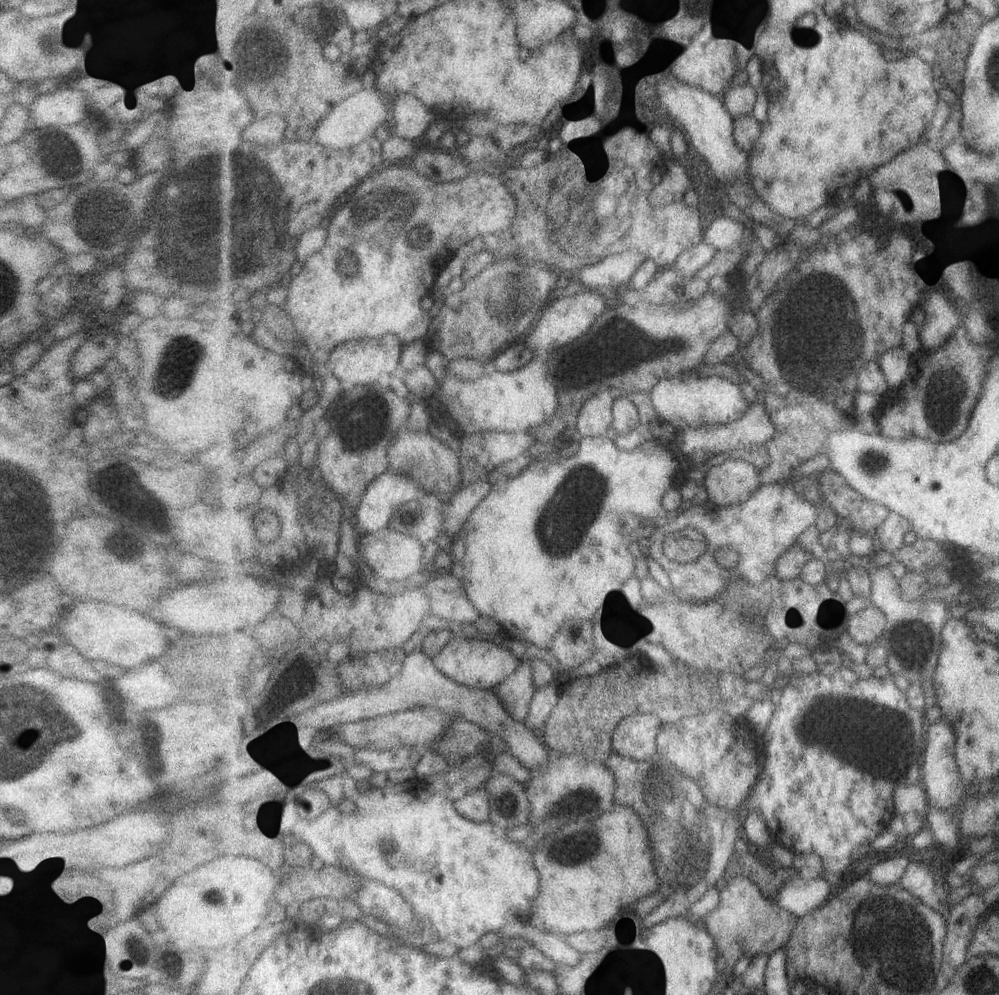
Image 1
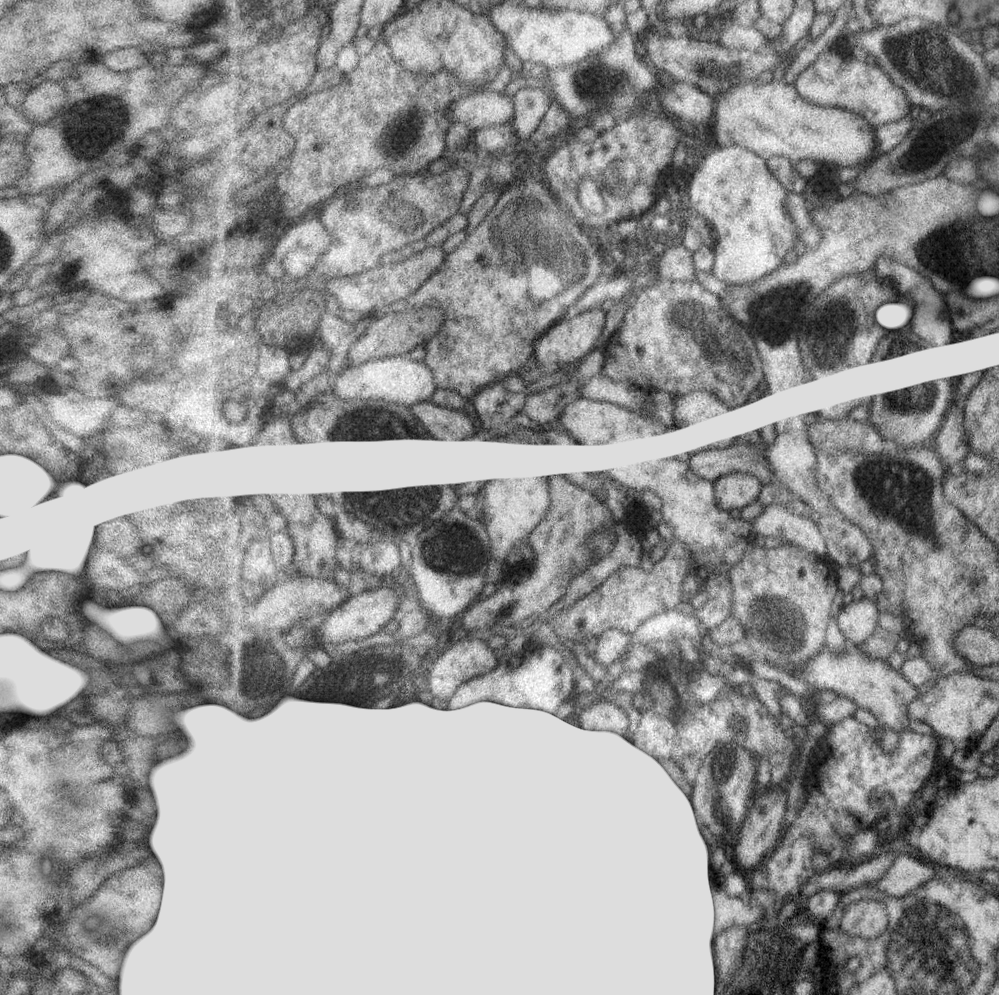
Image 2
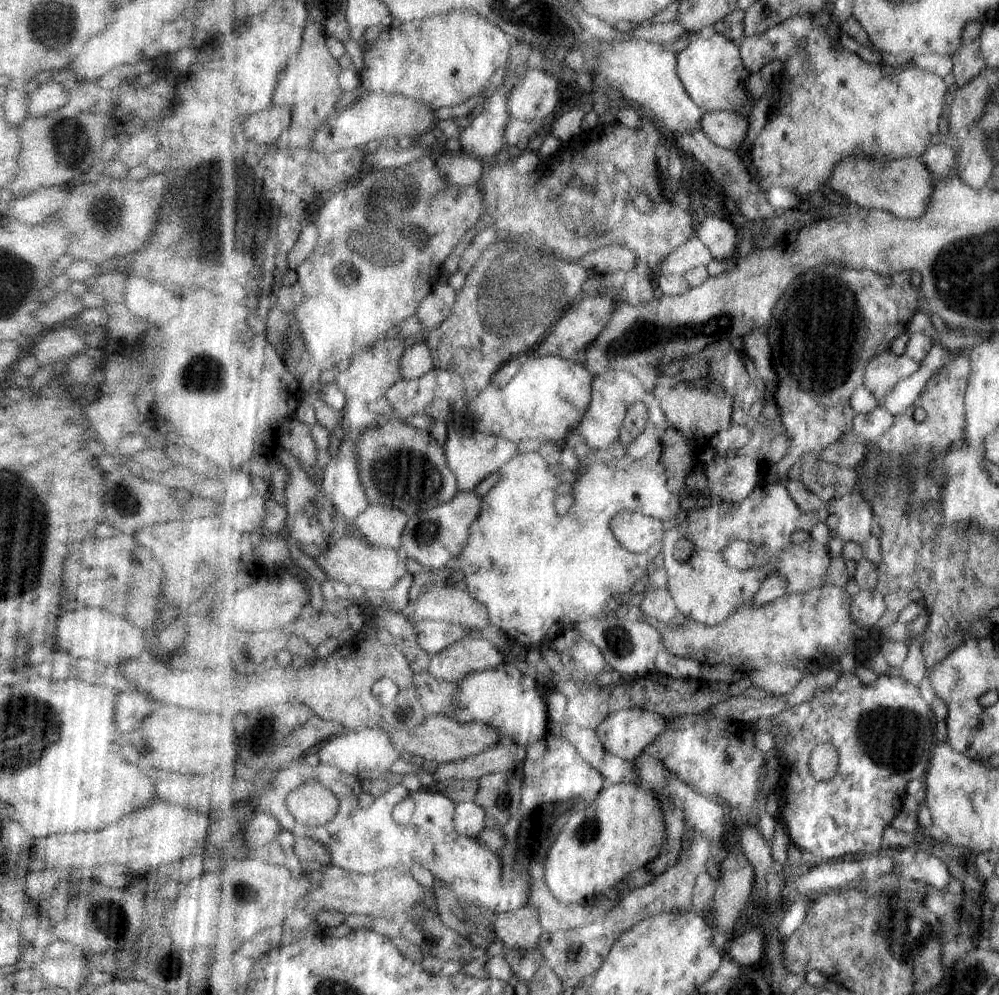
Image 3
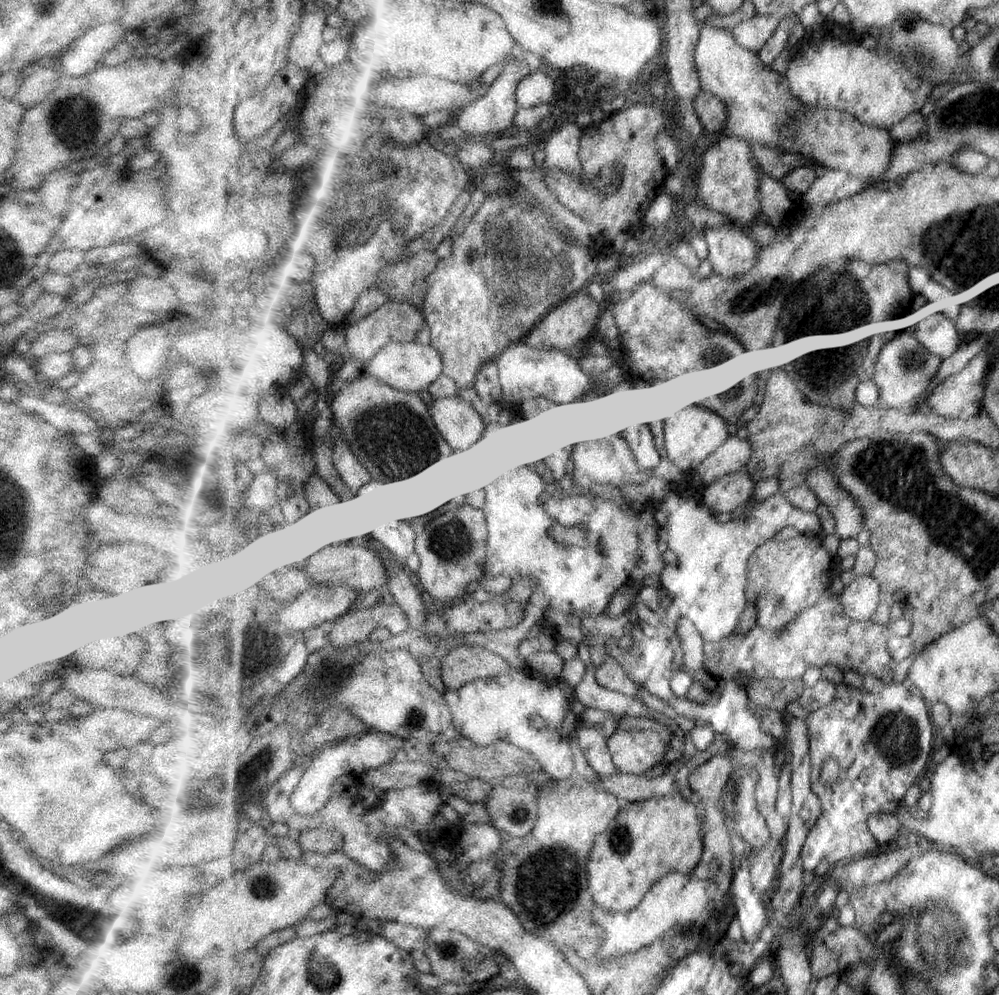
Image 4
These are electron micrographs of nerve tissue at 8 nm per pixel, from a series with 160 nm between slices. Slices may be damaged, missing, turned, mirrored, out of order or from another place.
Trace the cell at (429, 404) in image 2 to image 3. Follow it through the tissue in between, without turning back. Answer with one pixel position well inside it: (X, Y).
(473, 455)

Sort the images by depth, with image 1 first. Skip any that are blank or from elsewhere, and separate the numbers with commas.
1, 3, 4, 2

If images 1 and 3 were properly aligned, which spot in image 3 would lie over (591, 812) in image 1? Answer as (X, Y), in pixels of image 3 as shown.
(584, 802)

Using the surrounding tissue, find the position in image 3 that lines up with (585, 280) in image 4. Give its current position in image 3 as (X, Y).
(595, 289)

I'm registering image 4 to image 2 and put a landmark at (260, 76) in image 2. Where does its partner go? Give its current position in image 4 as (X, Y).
(241, 68)

